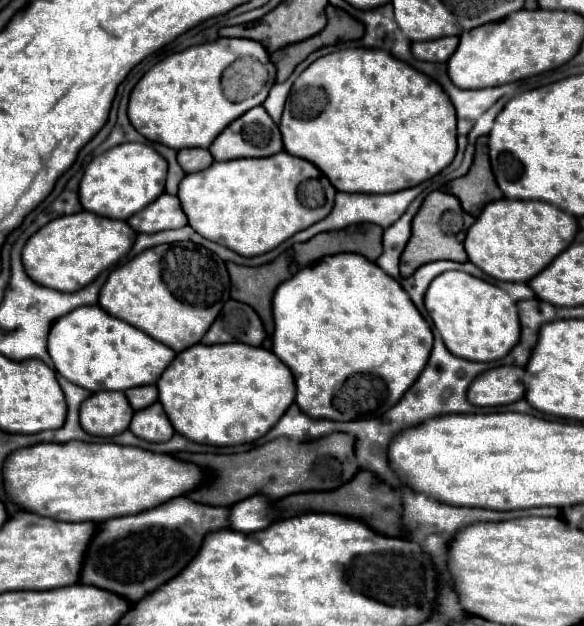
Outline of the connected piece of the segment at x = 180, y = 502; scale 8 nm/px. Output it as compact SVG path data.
M185 496L133 516L111 518L99 524L99 532L89 544L81 582L139 602L155 588L175 578L197 556L205 534L223 528L229 528L229 508L205 506Z

